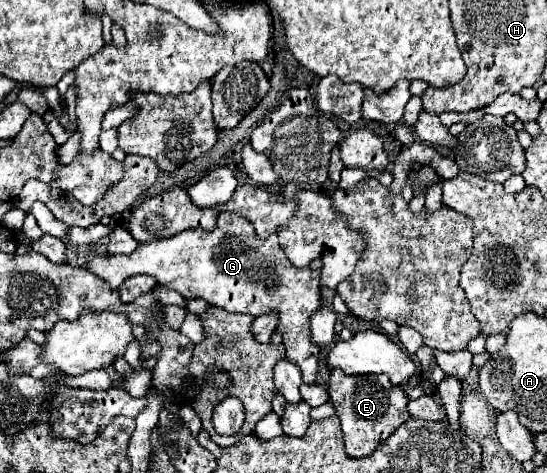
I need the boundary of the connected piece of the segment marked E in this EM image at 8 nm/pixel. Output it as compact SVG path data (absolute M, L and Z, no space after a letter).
M338 369L338 371L332 371L330 375L328 393L330 393L330 401L334 403L336 415L342 421L344 445L350 457L366 457L374 453L374 449L384 439L388 439L404 421L410 419L410 413L406 409L408 395L402 391L402 387L392 385L390 377L386 375L346 377Z

